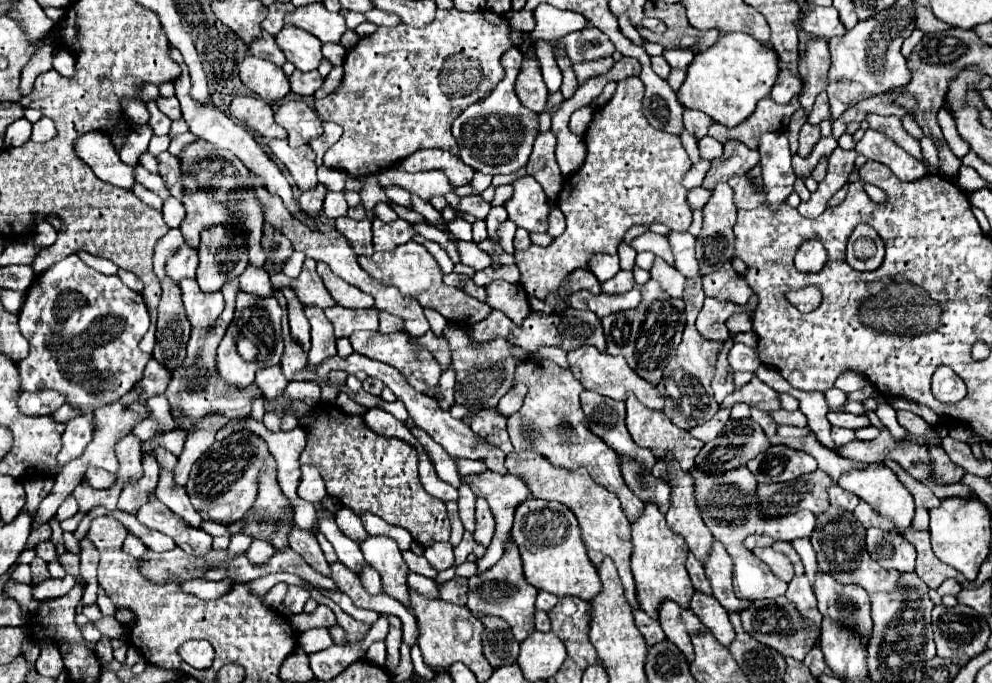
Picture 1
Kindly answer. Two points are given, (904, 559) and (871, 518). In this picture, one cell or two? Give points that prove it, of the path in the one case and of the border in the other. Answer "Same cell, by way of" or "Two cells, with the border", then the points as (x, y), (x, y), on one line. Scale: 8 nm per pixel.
Two cells, with the border (866, 529), (877, 527), (883, 529), (884, 532), (897, 531)

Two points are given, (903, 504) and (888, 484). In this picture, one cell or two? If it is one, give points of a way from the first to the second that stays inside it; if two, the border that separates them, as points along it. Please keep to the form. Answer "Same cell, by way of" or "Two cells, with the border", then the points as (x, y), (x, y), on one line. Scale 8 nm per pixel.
Same cell, by way of (894, 493)

